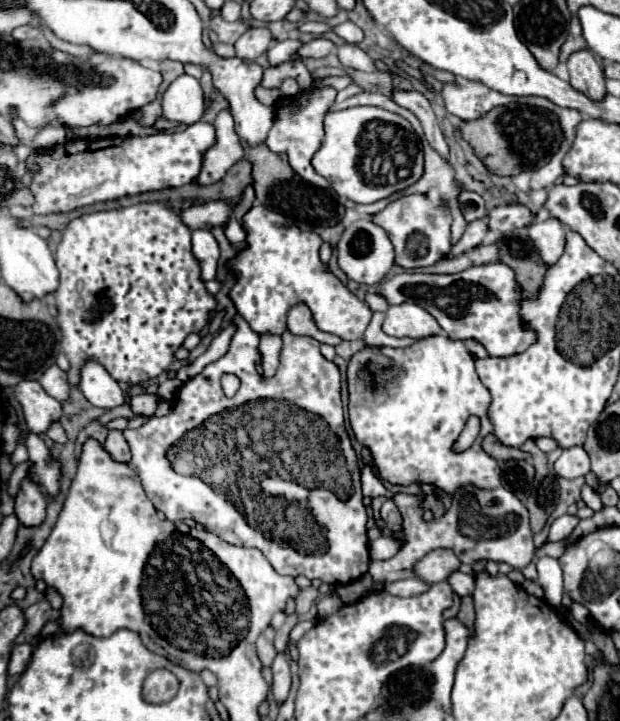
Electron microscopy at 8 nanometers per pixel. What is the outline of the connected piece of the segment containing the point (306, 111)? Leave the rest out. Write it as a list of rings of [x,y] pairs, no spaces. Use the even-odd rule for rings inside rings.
[[[331,86],[325,88],[311,88],[309,98],[305,104],[297,104],[295,98],[281,98],[275,102],[275,122],[273,128],[265,140],[265,144],[273,150],[273,152],[285,152],[289,156],[289,164],[291,168],[307,182],[313,182],[317,186],[329,186],[329,182],[319,176],[311,164],[313,154],[319,150],[319,144],[323,142],[323,118],[329,112],[331,104],[335,102],[337,90]]]

